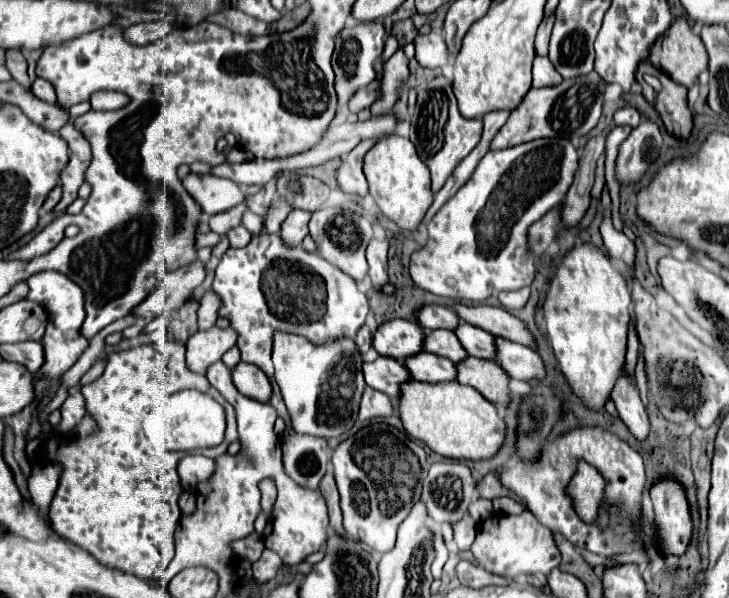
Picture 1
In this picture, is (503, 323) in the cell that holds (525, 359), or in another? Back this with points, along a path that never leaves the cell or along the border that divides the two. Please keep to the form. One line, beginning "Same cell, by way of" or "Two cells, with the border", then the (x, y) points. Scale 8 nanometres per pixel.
Two cells, with the border (493, 336), (504, 336), (505, 338), (516, 340), (518, 343), (523, 343), (524, 345), (527, 345), (528, 347), (531, 347), (533, 350), (535, 350)

